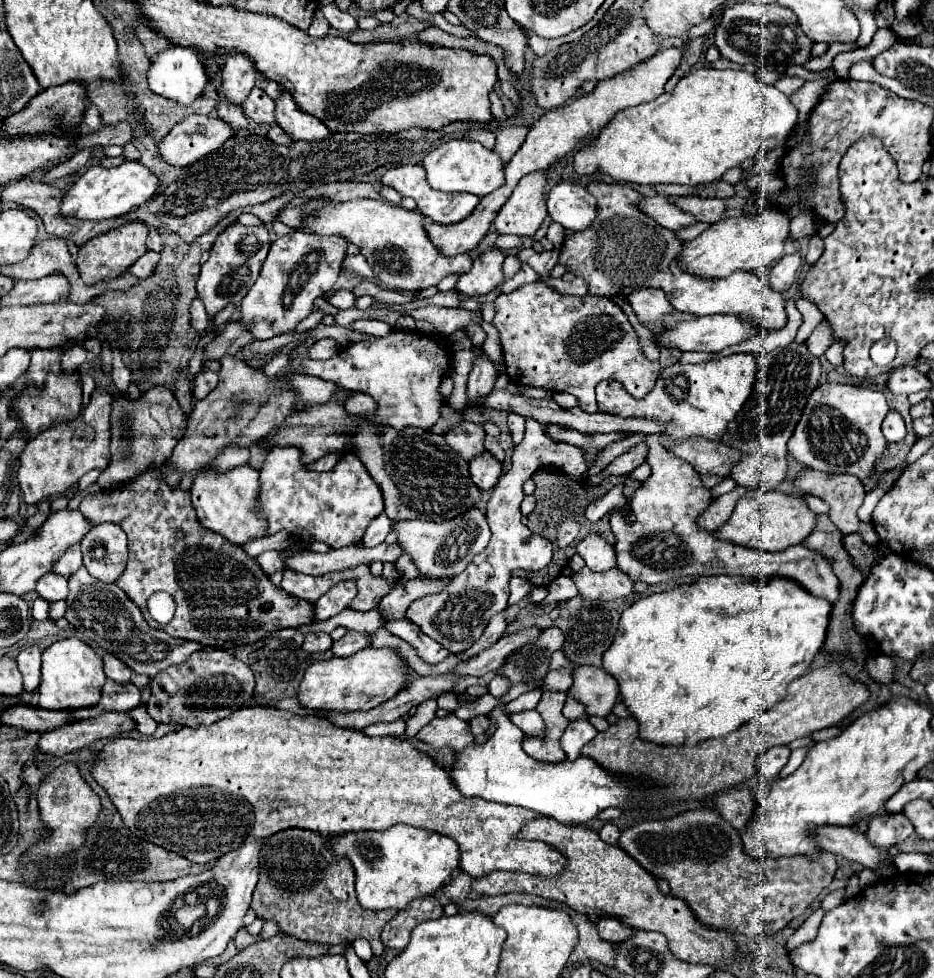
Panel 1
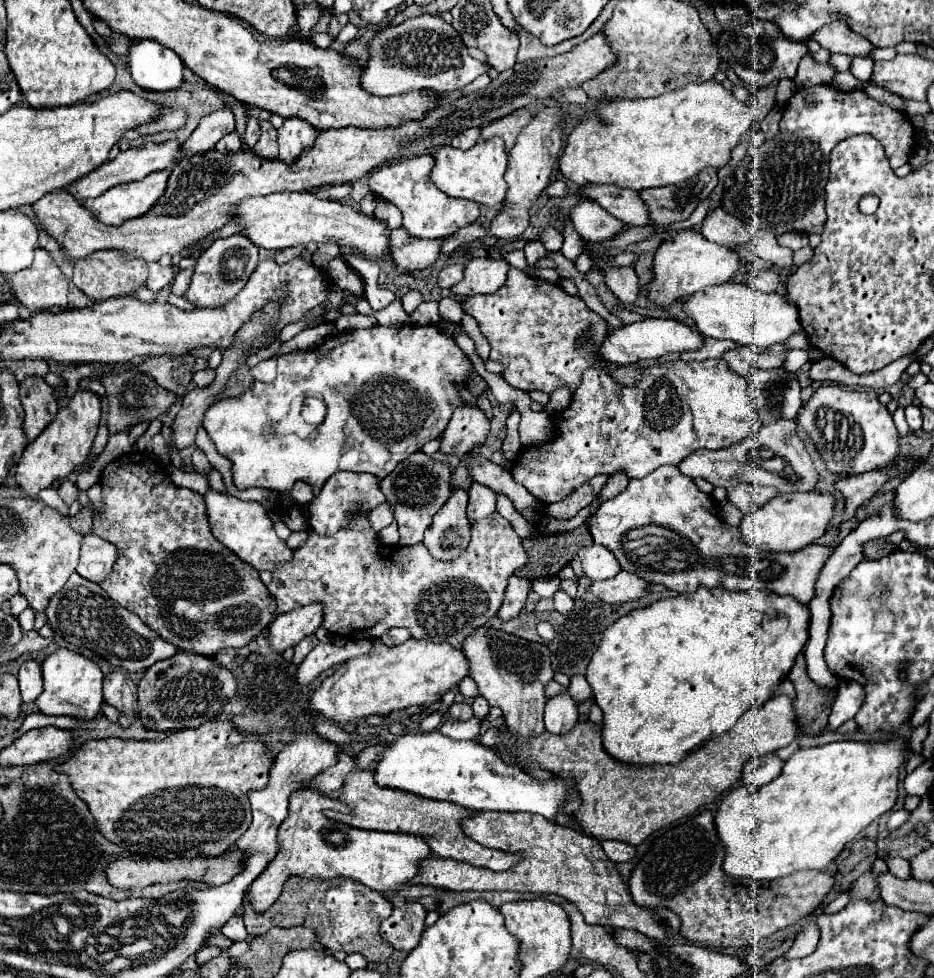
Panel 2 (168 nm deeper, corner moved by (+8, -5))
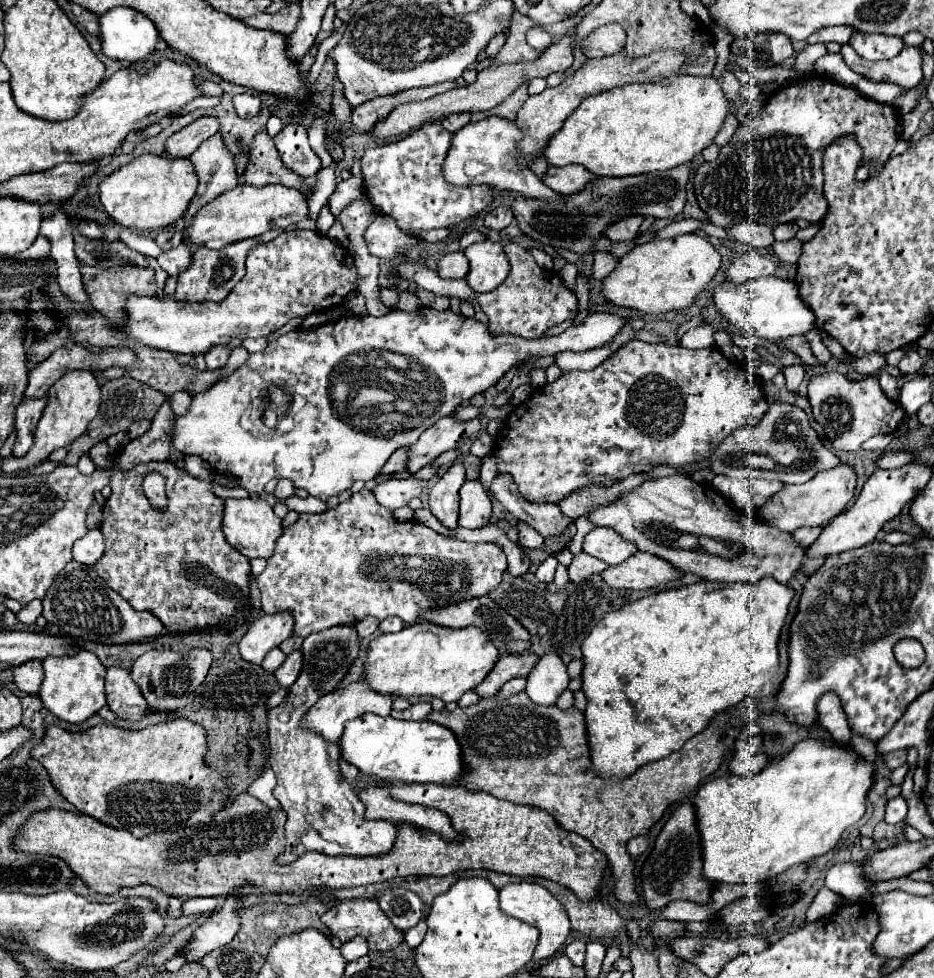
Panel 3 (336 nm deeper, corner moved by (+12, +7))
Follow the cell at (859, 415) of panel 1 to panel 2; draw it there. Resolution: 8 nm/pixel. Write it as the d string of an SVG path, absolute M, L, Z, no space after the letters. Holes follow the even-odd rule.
M821 385L797 417L813 439L821 459L833 473L867 473L887 467L899 453L899 433L893 415L879 403L875 391L853 391L841 385Z

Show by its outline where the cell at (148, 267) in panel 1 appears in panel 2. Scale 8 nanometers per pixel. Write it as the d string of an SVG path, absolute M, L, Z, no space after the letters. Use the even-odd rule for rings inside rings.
M151 263L149 265L149 279L147 279L147 287L151 291L161 291L167 283L171 283L175 279L175 271L171 267L161 267L159 263Z

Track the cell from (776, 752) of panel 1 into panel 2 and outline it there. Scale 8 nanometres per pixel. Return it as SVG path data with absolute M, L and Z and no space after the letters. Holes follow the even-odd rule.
M775 753L763 755L763 757L753 757L743 769L743 781L747 785L767 785L775 777L779 777L781 769L783 769L781 759Z

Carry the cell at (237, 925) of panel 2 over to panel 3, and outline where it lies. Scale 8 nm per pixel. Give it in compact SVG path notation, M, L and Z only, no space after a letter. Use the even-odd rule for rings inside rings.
M197 897L197 899L189 899L189 903L183 903L183 913L191 915L191 913L215 913L219 907L219 899L217 897Z

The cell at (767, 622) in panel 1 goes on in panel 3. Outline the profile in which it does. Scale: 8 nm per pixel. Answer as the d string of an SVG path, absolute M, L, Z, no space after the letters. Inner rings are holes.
M771 577L751 585L699 581L643 597L603 615L581 643L581 679L587 695L585 719L595 771L619 779L619 775L631 775L639 765L675 753L689 737L707 727L719 711L737 705L773 681L779 669L779 639L793 597L793 587Z

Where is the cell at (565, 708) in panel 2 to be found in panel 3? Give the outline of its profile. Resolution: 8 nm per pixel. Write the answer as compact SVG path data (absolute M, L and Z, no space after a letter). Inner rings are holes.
M547 653L535 665L535 671L527 679L525 693L531 697L533 703L543 707L553 707L559 695L567 689L569 675L559 657Z

